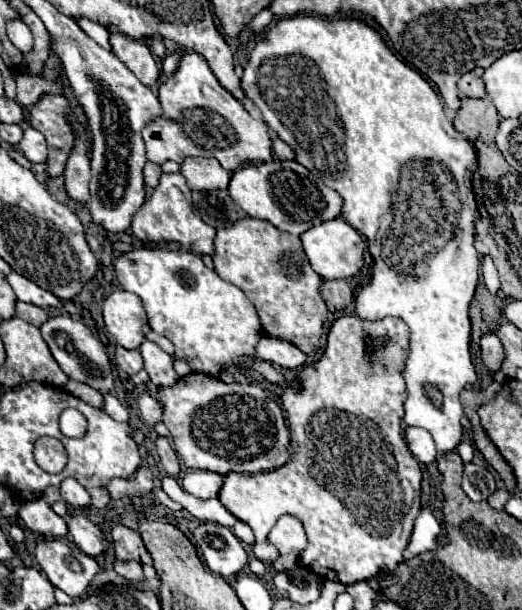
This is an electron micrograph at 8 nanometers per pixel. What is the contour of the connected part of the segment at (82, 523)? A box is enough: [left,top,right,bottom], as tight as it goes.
[67,513,107,557]

